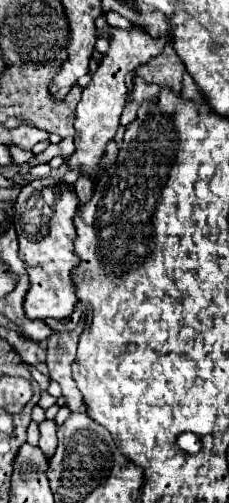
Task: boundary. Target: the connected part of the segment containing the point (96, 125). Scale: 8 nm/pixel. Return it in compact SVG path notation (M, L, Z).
M111 27L109 29L109 51L103 55L97 71L91 77L91 83L83 89L83 97L75 109L75 147L77 149L69 157L69 167L73 171L87 175L87 173L95 173L101 169L99 167L101 157L105 153L107 143L115 137L119 129L119 117L125 107L125 93L127 93L125 75L133 71L137 65L147 63L151 57L159 55L165 43L167 43L165 37L153 39L147 31L139 27L131 27L131 29Z

